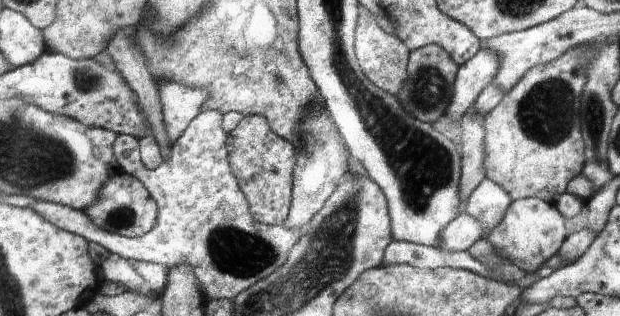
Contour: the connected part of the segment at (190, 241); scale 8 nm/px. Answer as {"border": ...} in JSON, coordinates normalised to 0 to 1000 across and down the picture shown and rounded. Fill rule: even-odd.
{"border":[[[339,345],[323,351],[279,449],[276,500],[269,513],[256,509],[252,535],[240,535],[229,509],[224,484],[224,440],[213,427],[195,427],[182,456],[182,484],[189,497],[197,544],[219,560],[240,598],[258,652],[253,709],[245,731],[227,750],[205,750],[174,734],[155,709],[135,671],[116,655],[85,642],[84,636],[53,633],[45,652],[66,687],[73,687],[85,712],[118,741],[137,747],[139,759],[168,778],[176,801],[187,801],[203,823],[227,823],[265,839],[271,854],[290,842],[306,845],[326,899],[326,918],[335,946],[381,946],[390,921],[400,918],[419,883],[426,883],[439,858],[461,832],[465,804],[479,759],[490,741],[506,741],[502,703],[481,728],[463,725],[458,712],[427,712],[410,690],[402,661],[402,636],[387,592],[382,560],[376,554],[369,519],[368,424],[361,408],[360,361]]]}

